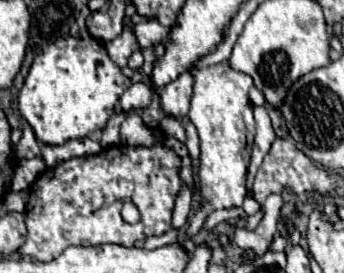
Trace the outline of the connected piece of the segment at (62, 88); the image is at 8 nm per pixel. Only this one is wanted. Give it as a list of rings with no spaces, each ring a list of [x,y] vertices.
[[[90,34],[78,38],[58,38],[48,46],[46,52],[38,54],[32,62],[32,68],[26,76],[26,82],[18,94],[18,108],[26,122],[32,126],[36,138],[48,146],[60,146],[74,138],[86,138],[106,128],[110,114],[116,110],[120,94],[130,86],[130,78],[126,78],[120,68],[110,60],[102,42],[92,38]]]

